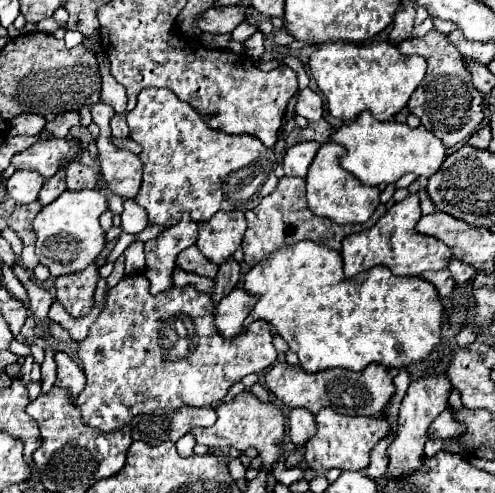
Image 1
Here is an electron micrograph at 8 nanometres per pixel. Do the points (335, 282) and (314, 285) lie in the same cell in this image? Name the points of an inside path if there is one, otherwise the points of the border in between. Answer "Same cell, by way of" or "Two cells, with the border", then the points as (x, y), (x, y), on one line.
Same cell, by way of (324, 281)

